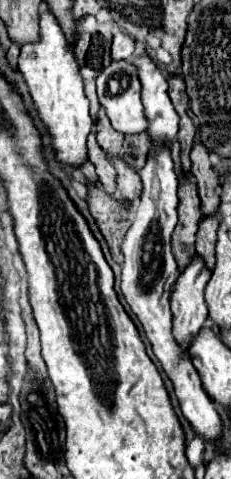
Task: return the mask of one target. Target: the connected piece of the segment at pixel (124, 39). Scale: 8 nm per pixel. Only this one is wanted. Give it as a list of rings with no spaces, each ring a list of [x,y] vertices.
[[[116,32],[114,38],[112,38],[112,60],[130,60],[134,56],[134,50],[136,50],[136,44],[132,38],[128,38],[126,34],[122,32]]]

